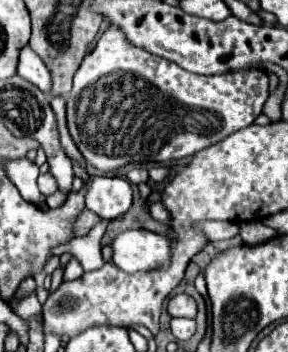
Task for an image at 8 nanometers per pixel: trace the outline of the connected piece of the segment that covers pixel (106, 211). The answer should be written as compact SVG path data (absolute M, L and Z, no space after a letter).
M92 177L86 195L86 209L98 213L102 219L114 219L132 207L132 195L132 185L124 177Z

